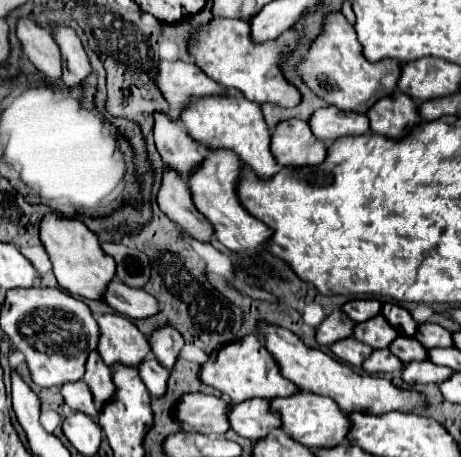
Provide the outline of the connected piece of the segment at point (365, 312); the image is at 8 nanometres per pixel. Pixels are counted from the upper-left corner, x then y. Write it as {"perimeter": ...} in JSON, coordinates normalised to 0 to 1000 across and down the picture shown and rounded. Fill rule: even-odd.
{"perimeter":[[[805,652],[805,656],[757,656],[740,670],[740,678],[766,700],[766,705],[792,705],[826,683],[826,661]]]}

